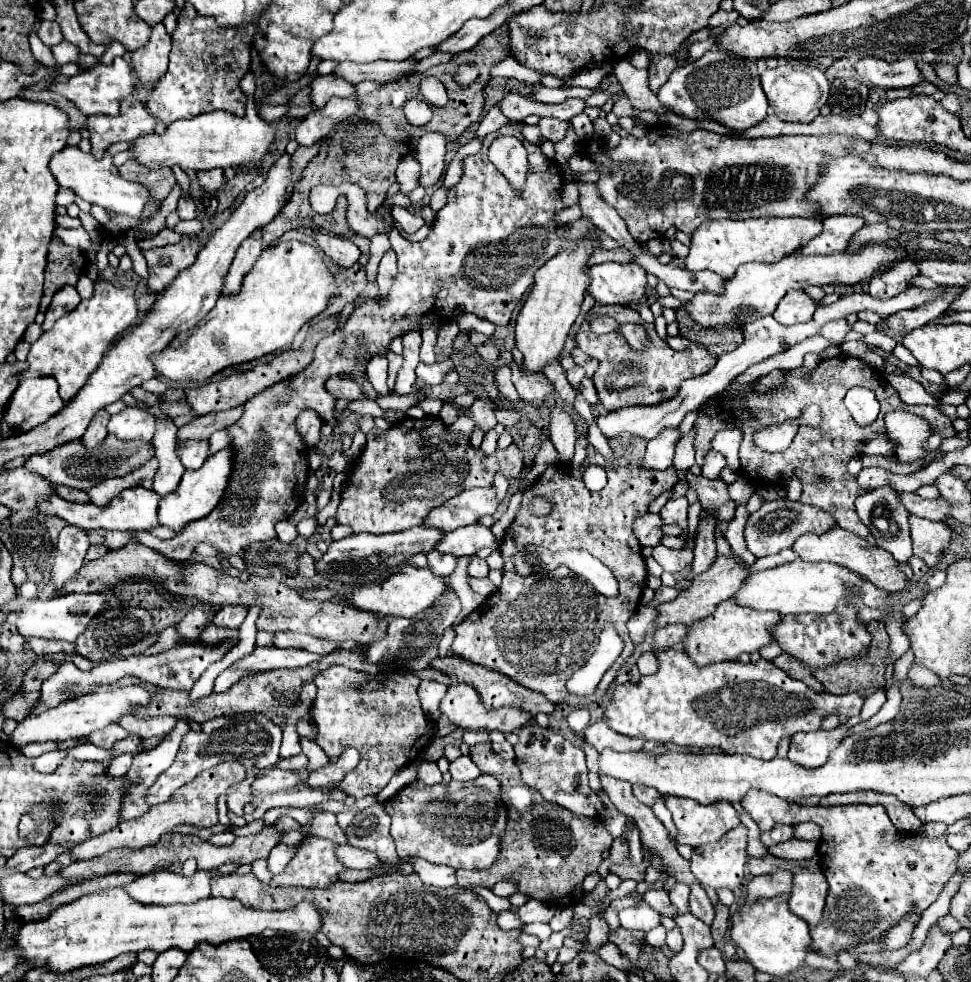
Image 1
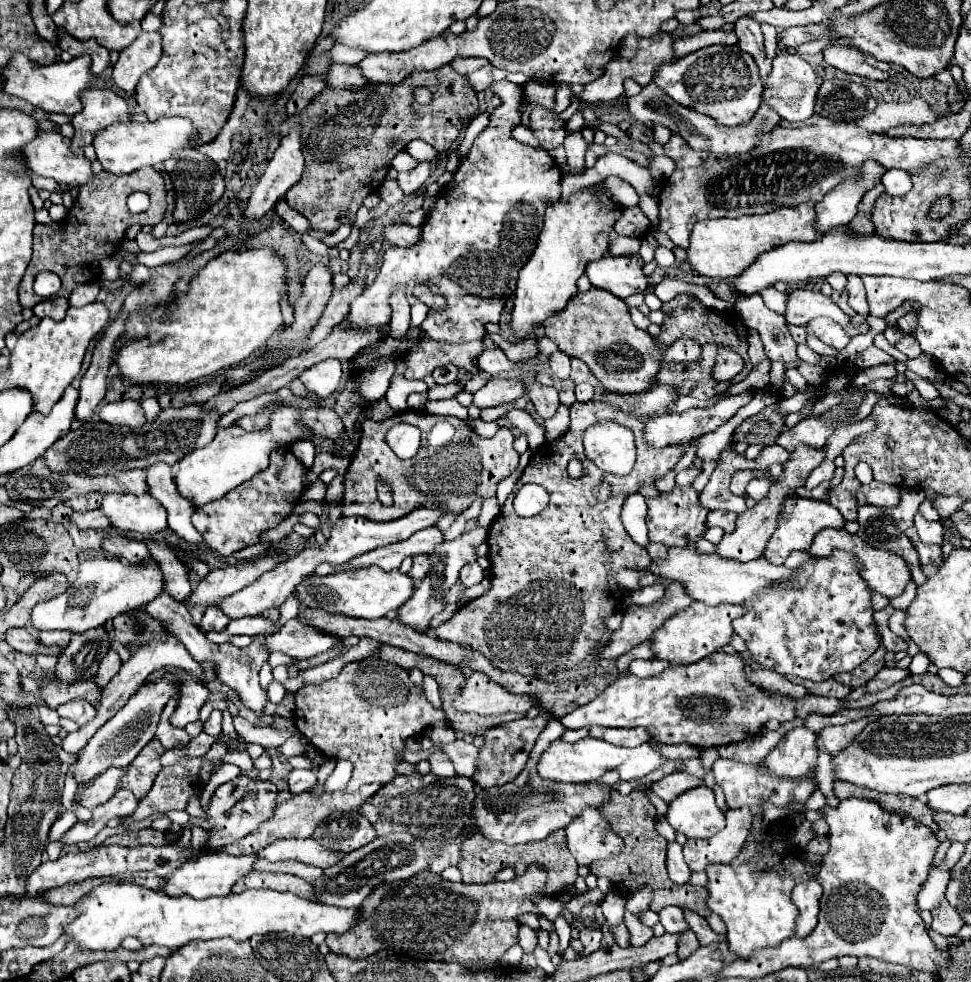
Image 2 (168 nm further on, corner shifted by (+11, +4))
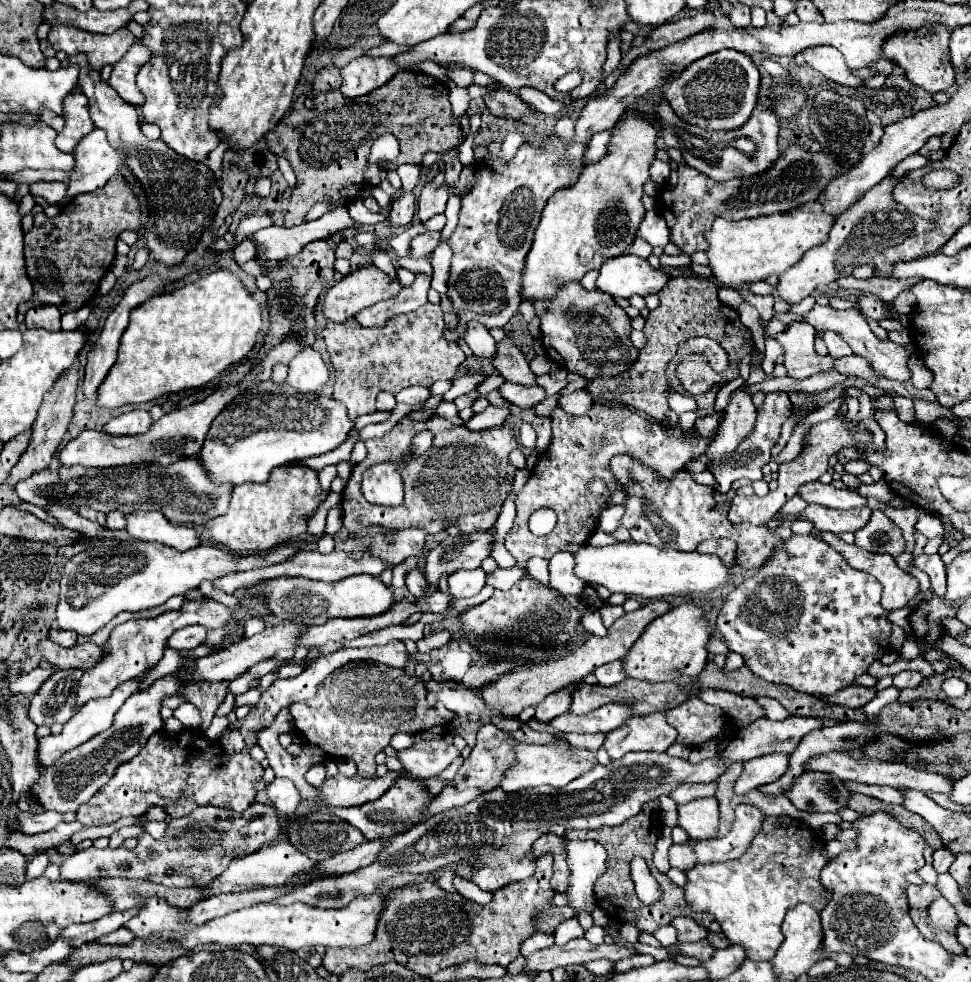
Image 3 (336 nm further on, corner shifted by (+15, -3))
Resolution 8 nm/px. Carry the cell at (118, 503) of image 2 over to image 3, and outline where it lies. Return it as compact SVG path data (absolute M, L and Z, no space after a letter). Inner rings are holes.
M131 512L127 514L127 530L131 538L161 542L179 552L187 552L201 544L199 534L191 526L175 526L161 512Z

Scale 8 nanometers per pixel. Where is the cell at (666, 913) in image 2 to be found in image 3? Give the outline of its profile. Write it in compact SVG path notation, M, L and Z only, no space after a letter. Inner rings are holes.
M681 916L681 918L673 920L673 926L675 926L677 932L679 932L679 936L677 936L679 942L699 942L699 940L705 940L707 934L709 934L709 930L705 930L705 928L699 926L699 924L695 924L695 922L693 922L691 918L687 918L687 916Z

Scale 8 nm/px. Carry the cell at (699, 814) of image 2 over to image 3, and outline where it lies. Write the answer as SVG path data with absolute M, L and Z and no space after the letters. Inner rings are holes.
M699 798L699 800L693 800L693 802L681 804L679 806L679 826L683 826L685 832L693 840L715 838L717 826L719 826L719 802L717 802L717 798Z

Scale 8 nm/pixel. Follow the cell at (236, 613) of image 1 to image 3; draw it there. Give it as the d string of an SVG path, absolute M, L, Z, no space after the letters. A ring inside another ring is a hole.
M197 626L181 628L181 630L173 632L173 636L169 636L165 646L171 650L193 650L205 640L205 632L207 632L207 628L197 628Z

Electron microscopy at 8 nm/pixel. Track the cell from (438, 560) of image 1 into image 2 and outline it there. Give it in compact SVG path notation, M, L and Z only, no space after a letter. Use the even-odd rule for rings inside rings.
M417 555L417 557L413 557L413 567L411 567L409 575L411 575L413 579L423 579L423 577L427 575L427 571L429 571L429 557L427 557L427 555Z

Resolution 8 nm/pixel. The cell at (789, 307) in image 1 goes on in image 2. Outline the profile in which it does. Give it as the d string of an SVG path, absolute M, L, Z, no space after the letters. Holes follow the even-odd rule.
M795 289L787 297L787 311L785 319L791 325L805 325L807 321L815 317L833 317L833 321L841 323L843 329L847 329L849 337L855 337L859 333L867 331L867 323L861 323L859 327L851 325L851 317L847 317L837 303L833 303L829 297L825 297L821 291L809 291L809 289Z

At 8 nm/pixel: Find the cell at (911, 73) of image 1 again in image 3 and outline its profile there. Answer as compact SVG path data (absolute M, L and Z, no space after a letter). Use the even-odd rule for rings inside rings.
M813 46L813 48L805 48L803 50L803 58L805 62L821 72L825 78L843 84L843 86L861 86L861 78L853 76L849 72L849 66L845 64L845 58L841 56L839 50L831 48L831 46Z

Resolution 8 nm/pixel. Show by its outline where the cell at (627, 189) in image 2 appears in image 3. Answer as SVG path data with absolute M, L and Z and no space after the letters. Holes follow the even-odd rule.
M655 209L648 210L639 225L638 237L653 247L664 248L670 242L670 232L663 216Z

